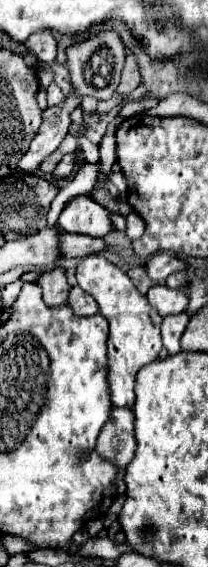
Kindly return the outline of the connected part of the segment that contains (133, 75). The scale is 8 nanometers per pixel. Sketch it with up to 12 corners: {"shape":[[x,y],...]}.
{"shape":[[127,53],[119,95],[129,95],[141,85],[137,57]]}

